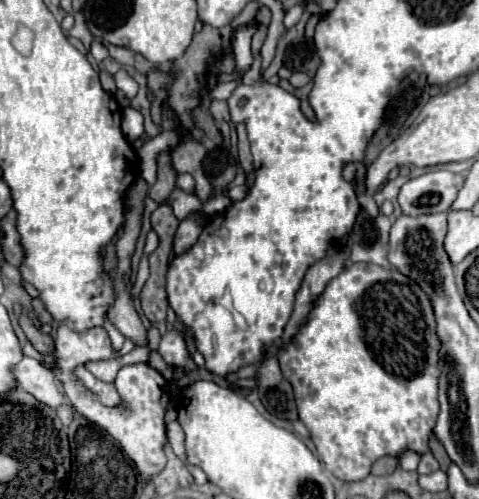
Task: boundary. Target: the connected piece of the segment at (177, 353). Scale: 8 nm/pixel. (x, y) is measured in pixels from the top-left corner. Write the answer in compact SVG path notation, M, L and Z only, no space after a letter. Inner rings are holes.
M168 330L162 340L160 340L160 348L158 352L162 354L162 358L174 366L174 368L182 368L184 372L194 372L198 366L194 364L188 348L186 348L186 340L178 330Z

